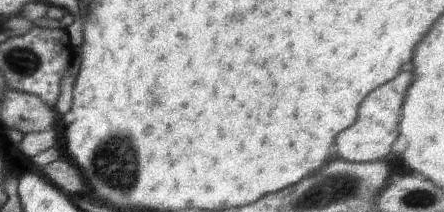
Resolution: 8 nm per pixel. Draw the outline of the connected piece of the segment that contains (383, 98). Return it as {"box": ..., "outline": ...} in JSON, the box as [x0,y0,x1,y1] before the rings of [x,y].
{"box":[334,71,414,163],"outline":[[[400,71],[392,80],[375,88],[361,102],[357,121],[338,133],[334,146],[336,154],[348,162],[365,163],[384,160],[390,154],[392,142],[399,135],[400,108],[414,76],[408,71]]]}

